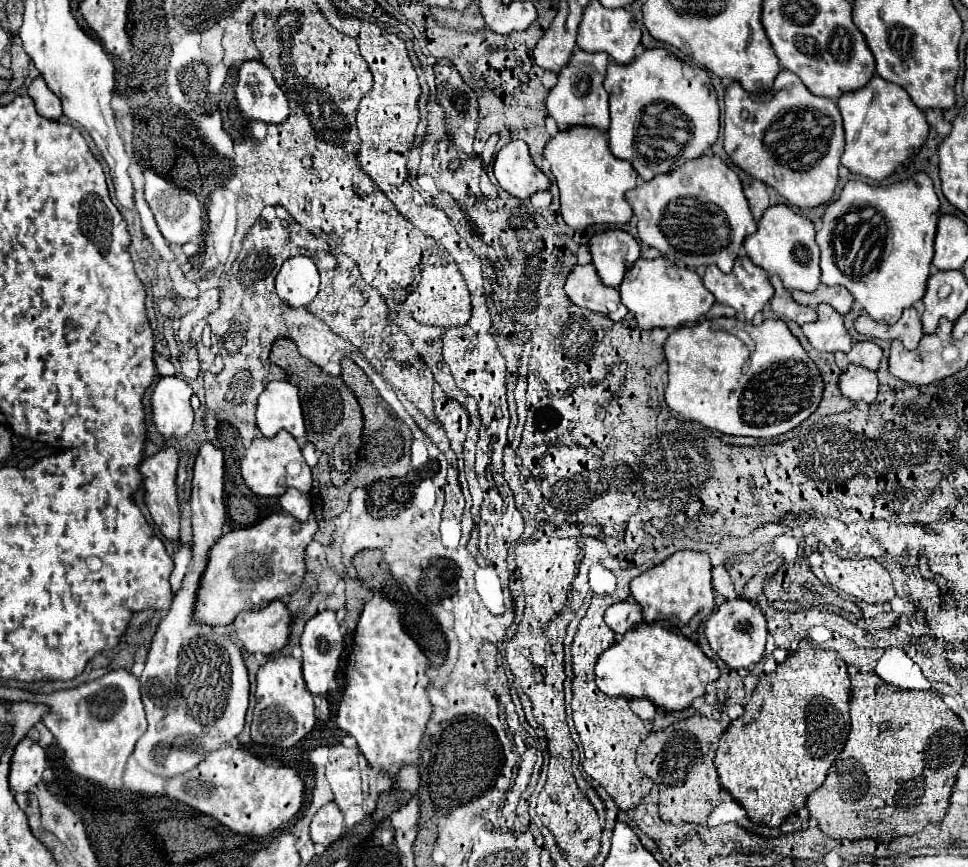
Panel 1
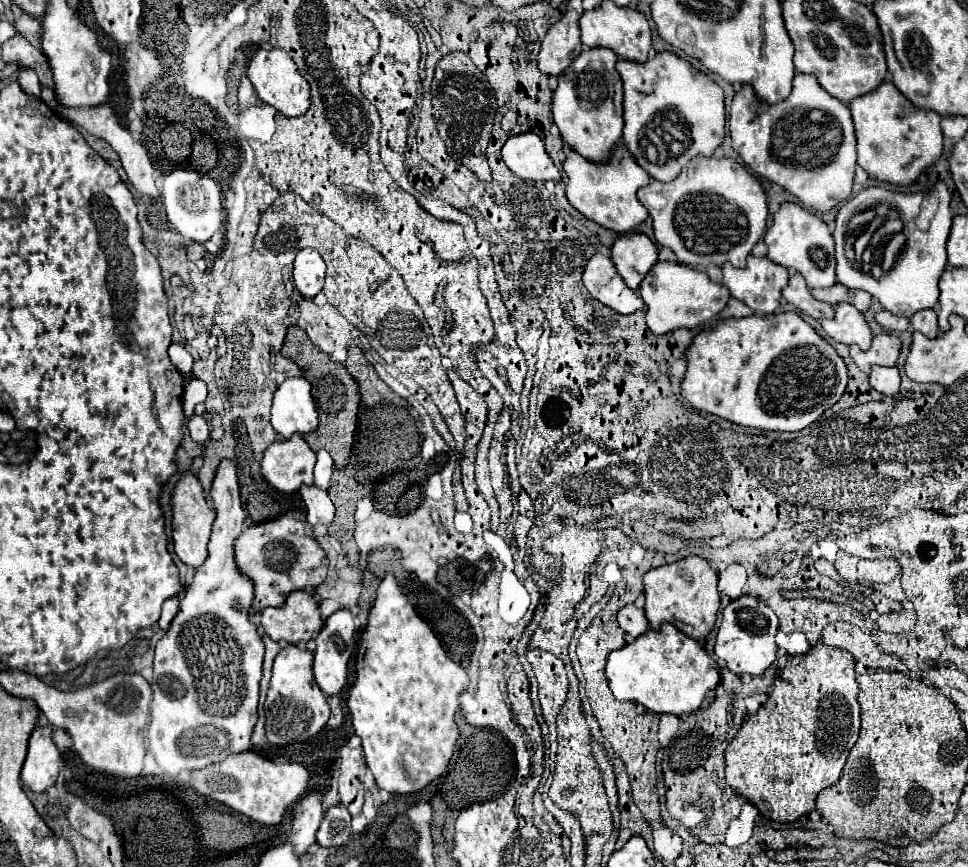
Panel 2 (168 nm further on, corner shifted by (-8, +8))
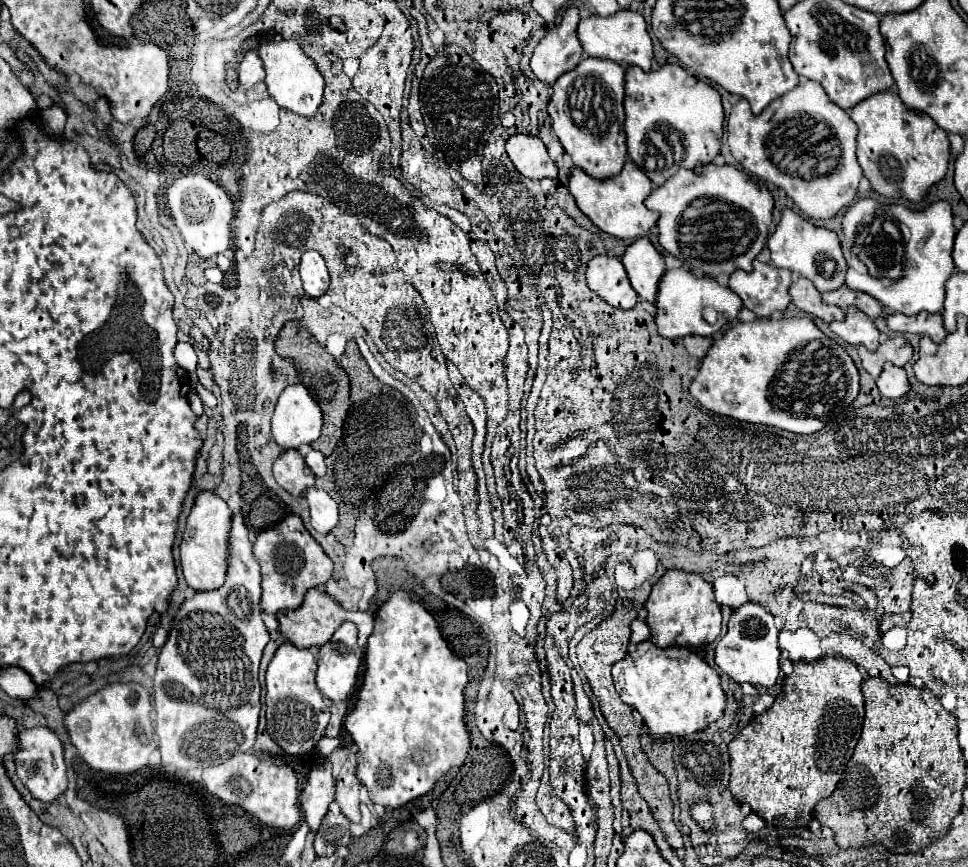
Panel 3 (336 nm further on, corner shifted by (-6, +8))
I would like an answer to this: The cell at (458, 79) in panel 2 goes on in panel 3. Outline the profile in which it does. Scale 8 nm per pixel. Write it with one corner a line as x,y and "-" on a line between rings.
446,46
426,64
420,80
420,112
436,156
466,180
482,182
482,148
498,122
498,86
460,46

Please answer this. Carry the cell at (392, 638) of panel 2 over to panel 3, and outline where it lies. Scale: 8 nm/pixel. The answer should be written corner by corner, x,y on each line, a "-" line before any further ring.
404,590
392,592
376,612
374,632
366,644
364,684
358,692
356,708
344,722
358,746
356,776
368,788
372,802
384,808
402,808
430,792
452,766
464,764
470,750
470,734
464,722
466,684
468,666
462,658
456,658
444,642
436,618
420,602
410,600

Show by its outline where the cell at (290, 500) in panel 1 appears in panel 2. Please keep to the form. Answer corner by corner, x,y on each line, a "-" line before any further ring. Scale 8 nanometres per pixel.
302,486
300,496
306,506
308,522
312,526
330,524
330,520
334,518
334,504
326,490
320,490
318,486

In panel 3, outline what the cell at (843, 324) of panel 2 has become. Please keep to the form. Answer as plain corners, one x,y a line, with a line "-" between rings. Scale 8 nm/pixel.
850,306
846,310
846,320
842,322
832,322
830,330
840,336
848,344
864,344
868,350
876,350
880,344
880,332
874,326
874,322
856,306

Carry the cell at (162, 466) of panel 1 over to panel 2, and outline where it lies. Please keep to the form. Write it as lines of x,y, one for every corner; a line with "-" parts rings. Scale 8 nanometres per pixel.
186,470
182,474
182,478
176,482
176,486
172,490
172,496
170,496
170,502
172,502
174,550
176,550
176,554
178,554
178,558
182,562
186,562
188,566
198,568
206,560
206,556
208,556
206,544
208,544
208,538
210,538
212,522
214,522
214,510
212,510
212,506
204,498
202,484
198,482
198,478
190,470

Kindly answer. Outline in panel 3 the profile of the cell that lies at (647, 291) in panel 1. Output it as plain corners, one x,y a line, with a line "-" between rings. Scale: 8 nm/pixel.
668,270
660,280
658,298
656,298
656,324
658,332
664,338
684,338
690,334
698,336
714,336
724,326
738,320
738,312
742,310
742,300
726,286
720,286
714,278
696,278
688,270

